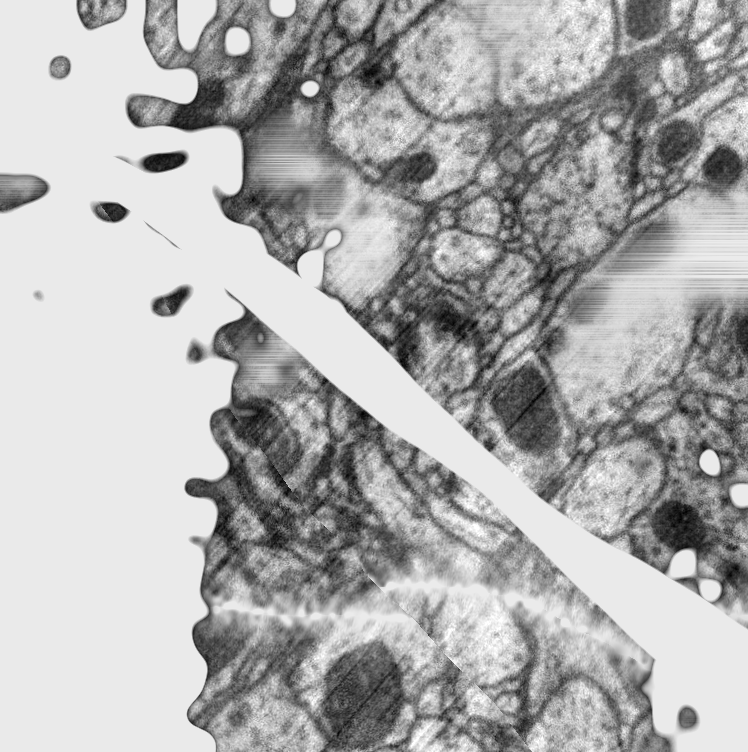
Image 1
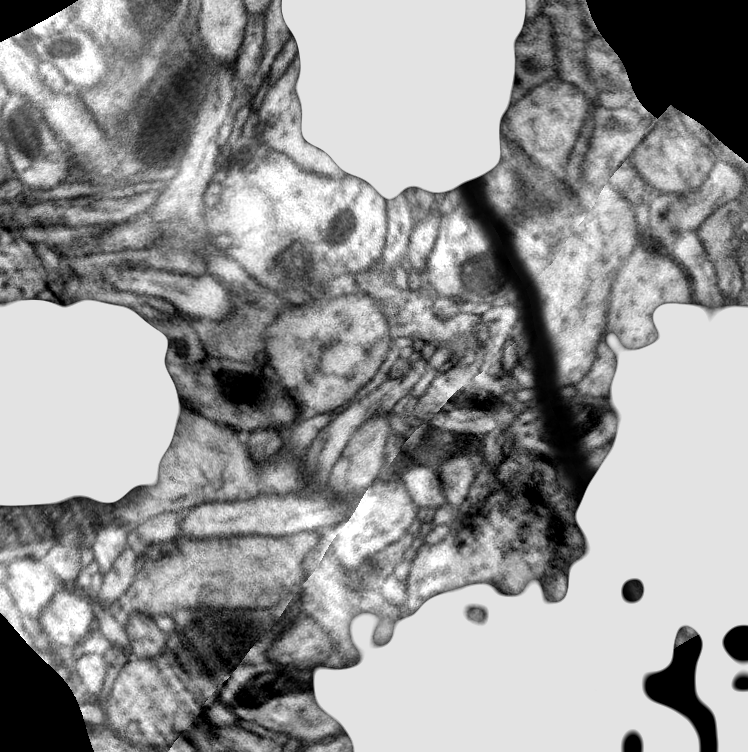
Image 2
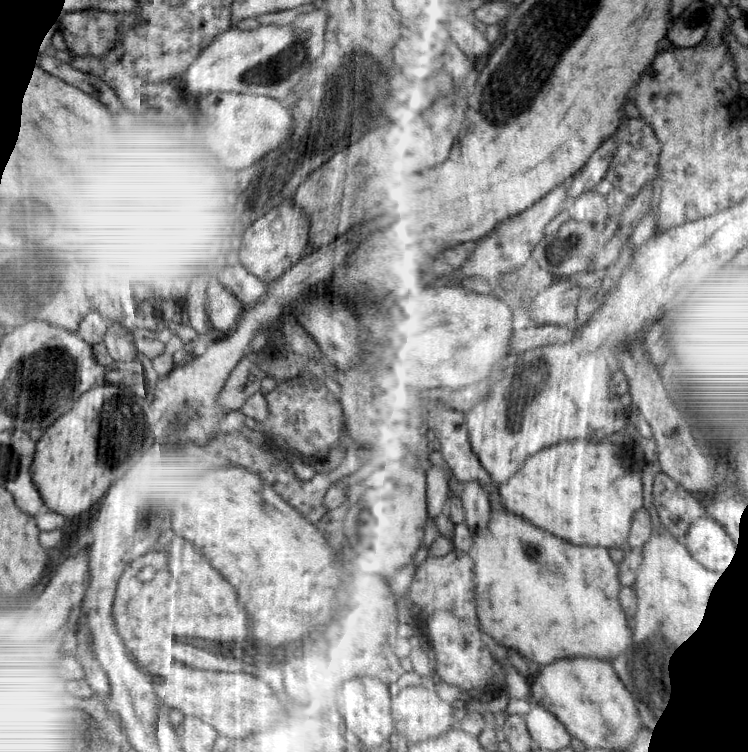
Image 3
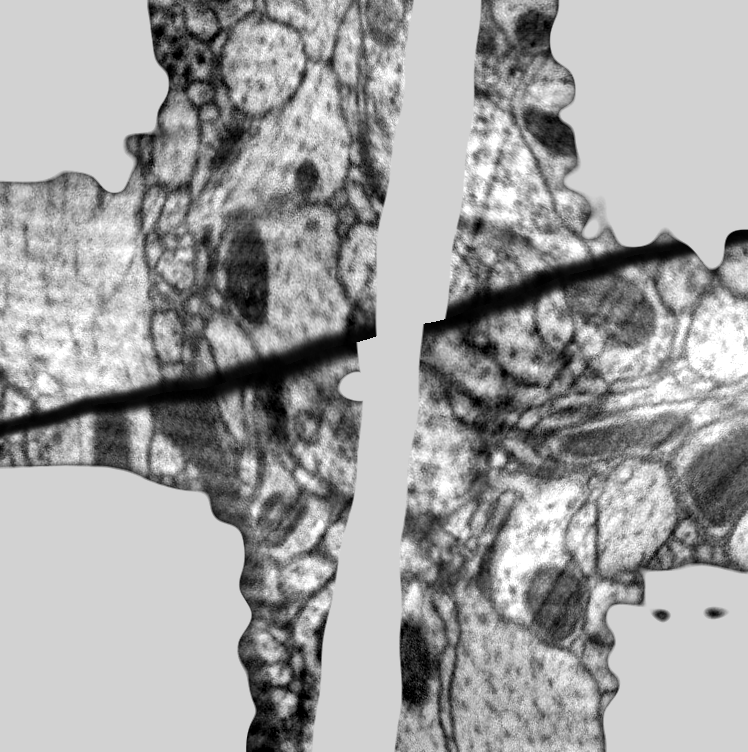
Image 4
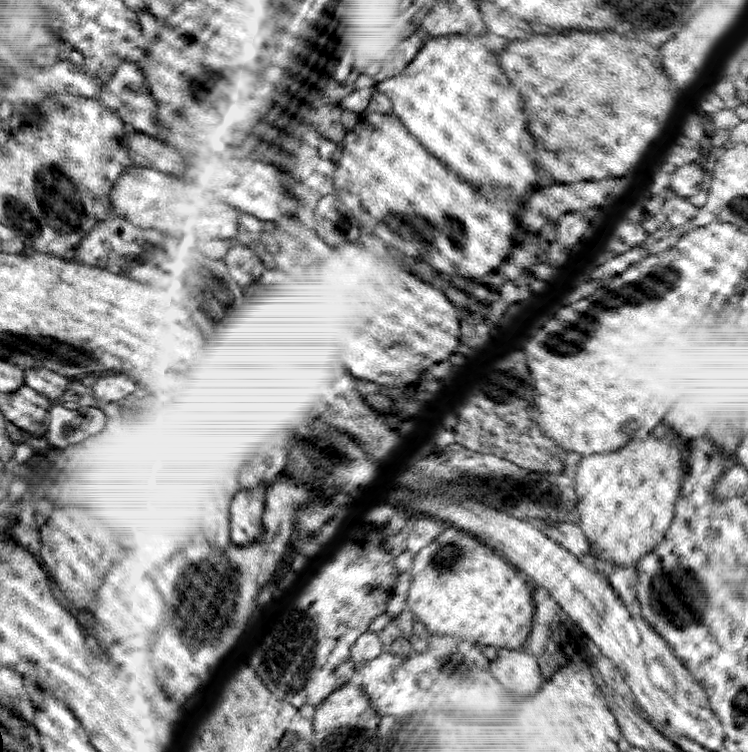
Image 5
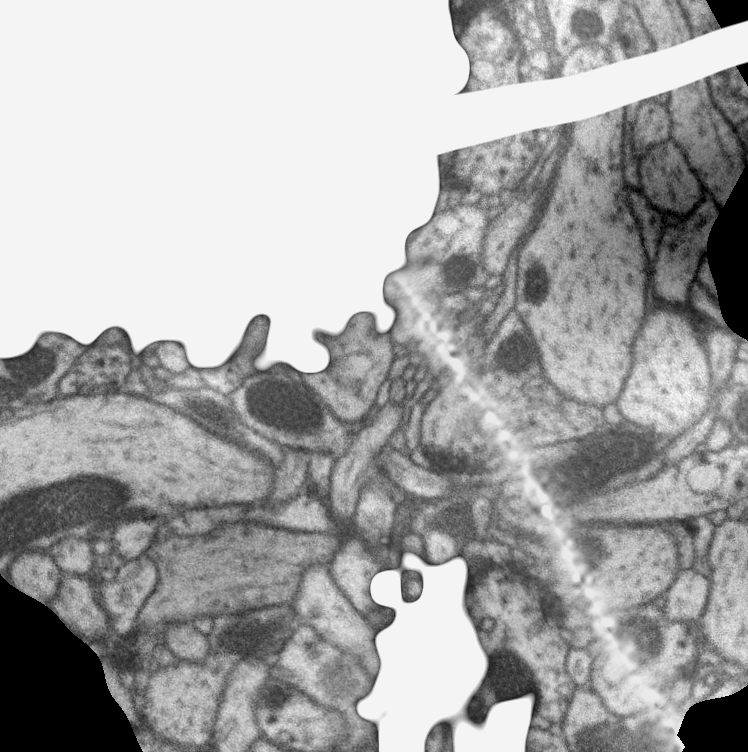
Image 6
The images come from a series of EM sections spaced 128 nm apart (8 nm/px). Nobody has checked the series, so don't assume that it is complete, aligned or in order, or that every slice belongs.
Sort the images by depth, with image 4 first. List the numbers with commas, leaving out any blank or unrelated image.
4, 1, 5, 6, 2, 3

